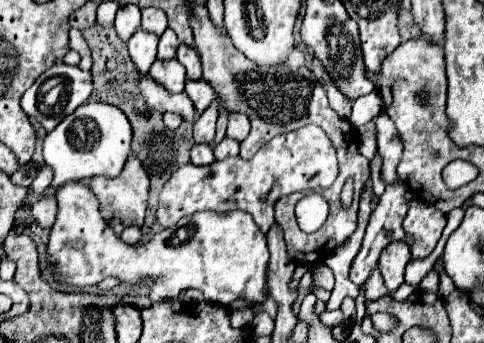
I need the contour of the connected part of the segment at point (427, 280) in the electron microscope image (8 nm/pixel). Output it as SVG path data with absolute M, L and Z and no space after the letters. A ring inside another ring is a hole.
M433 268L421 281L419 289L423 292L436 293L439 286L438 272Z

